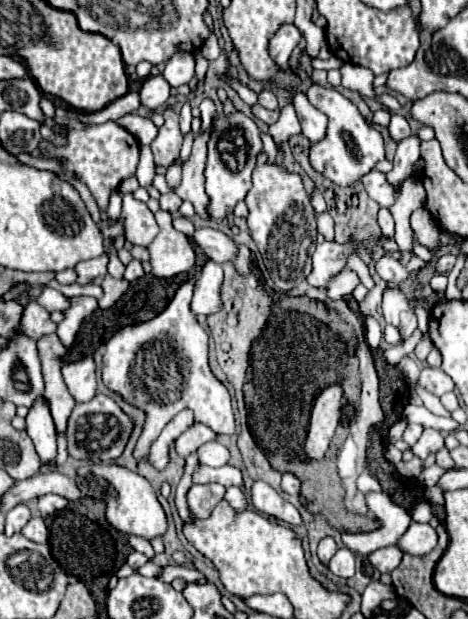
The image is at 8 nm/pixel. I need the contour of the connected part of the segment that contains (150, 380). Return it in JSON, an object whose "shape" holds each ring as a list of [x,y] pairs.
{"shape":[[[186,280],[164,312],[148,322],[124,326],[106,342],[102,356],[102,380],[106,388],[140,408],[146,416],[134,448],[136,460],[148,456],[150,446],[164,426],[184,408],[194,412],[194,424],[206,424],[220,434],[236,430],[230,392],[208,366],[208,334],[190,310],[192,292],[194,280]]]}

